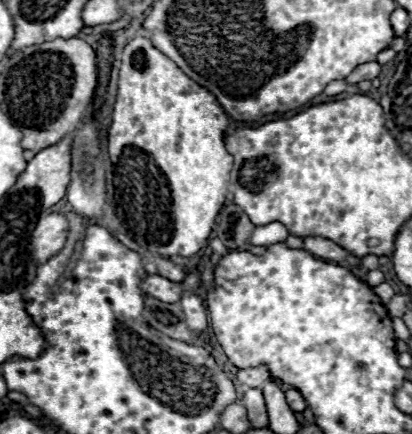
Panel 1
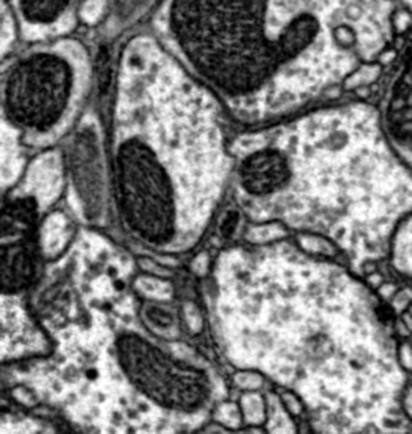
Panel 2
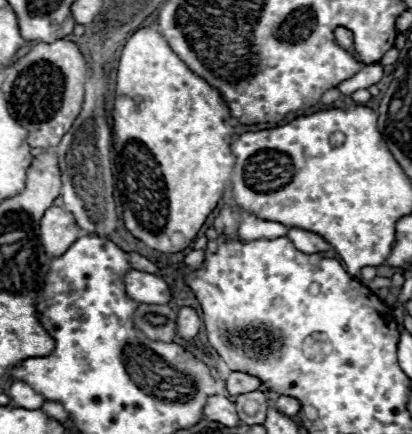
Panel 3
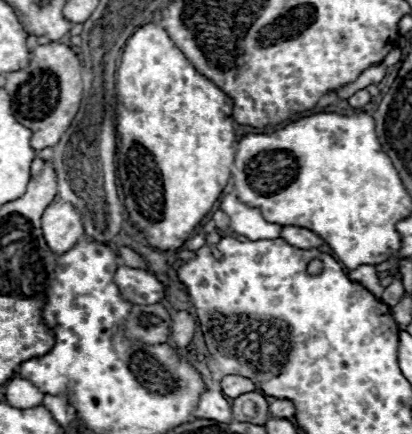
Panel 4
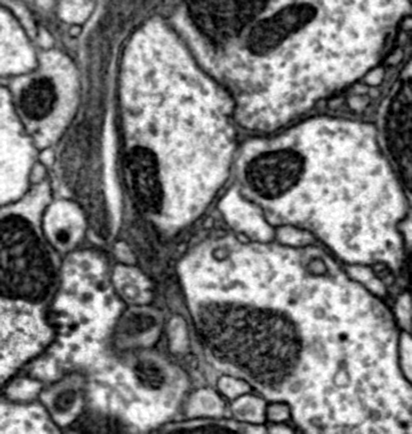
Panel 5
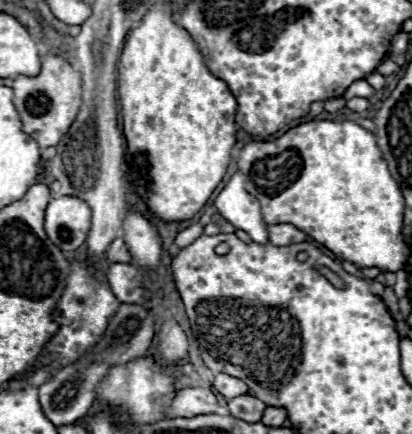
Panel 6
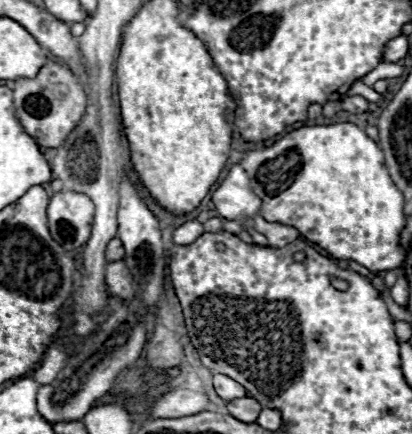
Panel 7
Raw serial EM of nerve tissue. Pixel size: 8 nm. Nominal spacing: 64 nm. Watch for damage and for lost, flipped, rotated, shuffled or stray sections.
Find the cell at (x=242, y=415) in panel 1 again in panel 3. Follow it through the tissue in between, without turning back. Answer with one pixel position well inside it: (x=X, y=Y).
(x=217, y=408)

